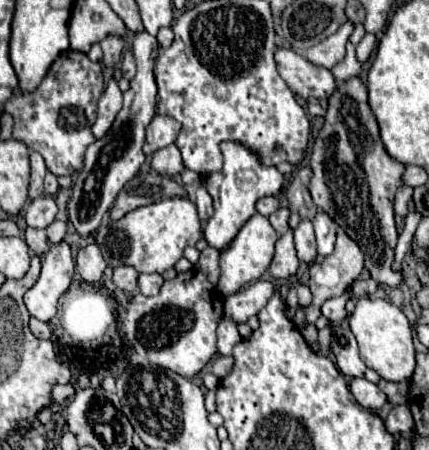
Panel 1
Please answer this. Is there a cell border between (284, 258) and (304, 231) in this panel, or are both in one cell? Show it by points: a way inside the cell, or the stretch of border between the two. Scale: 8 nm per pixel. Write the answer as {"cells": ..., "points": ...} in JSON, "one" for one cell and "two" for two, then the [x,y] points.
{"cells":"two","points":[[293,229],[295,249],[297,252],[299,263],[301,265]]}

